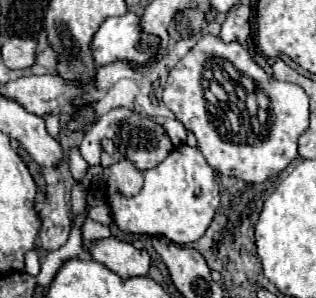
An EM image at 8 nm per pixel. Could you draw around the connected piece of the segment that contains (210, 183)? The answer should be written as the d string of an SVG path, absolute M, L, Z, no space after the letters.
M188 145L174 149L158 167L144 173L144 187L138 195L126 197L120 191L106 197L112 219L122 233L166 237L176 245L194 243L208 229L218 205L218 183L214 169L204 155Z

